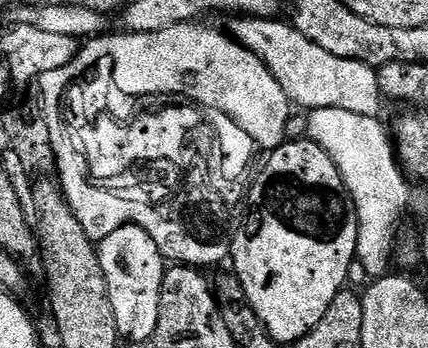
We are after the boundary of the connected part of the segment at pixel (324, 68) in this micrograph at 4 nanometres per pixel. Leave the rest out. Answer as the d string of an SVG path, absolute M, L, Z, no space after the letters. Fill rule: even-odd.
M238 16L233 21L228 27L230 37L268 67L295 107L300 106L298 108L306 112L320 108L344 108L344 112L356 112L369 118L381 115L384 95L375 67L360 60L348 60L344 56L324 52L320 44L312 44L312 40L308 40L308 36L300 33L289 21L249 16Z

